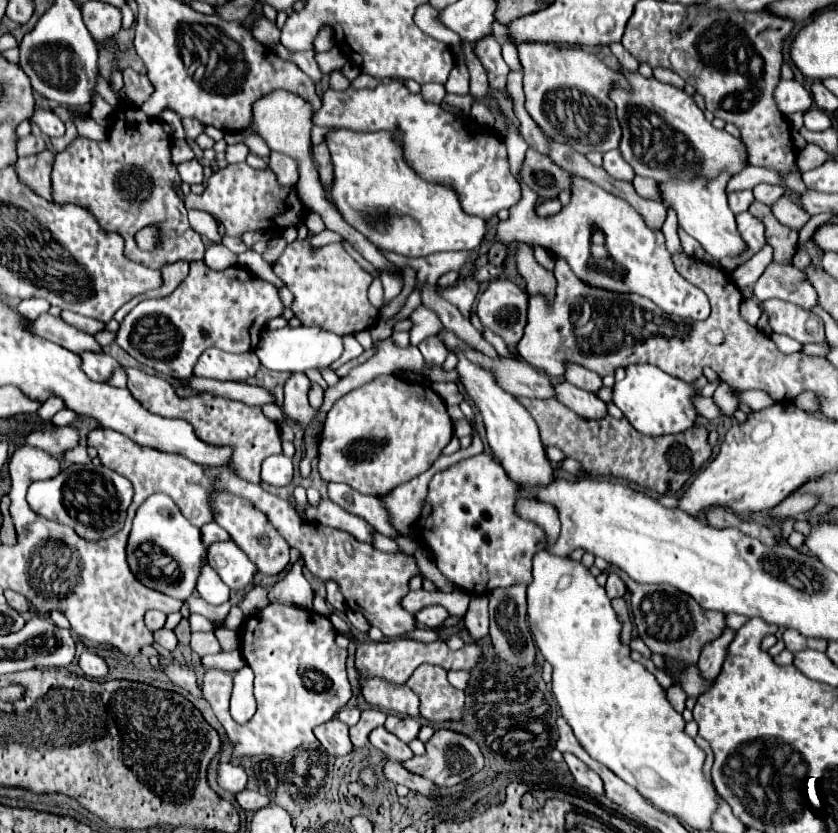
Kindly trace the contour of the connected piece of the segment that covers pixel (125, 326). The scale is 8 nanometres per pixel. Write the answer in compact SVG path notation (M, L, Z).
M192 261L188 277L176 287L172 295L164 299L144 299L124 317L118 329L116 343L134 359L152 367L154 371L160 371L164 375L172 375L176 371L178 377L188 379L192 377L198 357L210 347L218 347L228 353L244 353L254 349L260 343L260 333L266 329L266 323L274 317L280 317L282 311L284 305L280 299L280 289L274 287L270 281L256 277L246 267L230 265L224 271L214 271L202 261Z

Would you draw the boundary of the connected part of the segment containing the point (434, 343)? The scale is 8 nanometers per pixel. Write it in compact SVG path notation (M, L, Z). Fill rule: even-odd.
M426 337L426 339L418 345L418 349L422 355L424 355L426 363L430 363L430 365L440 365L440 363L444 363L444 359L446 359L446 355L448 355L444 343L442 343L438 337Z

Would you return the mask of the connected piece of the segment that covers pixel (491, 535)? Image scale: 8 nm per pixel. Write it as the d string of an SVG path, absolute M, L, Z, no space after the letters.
M486 453L464 459L454 467L432 477L428 497L422 505L422 515L416 527L416 539L436 557L436 567L466 593L490 593L496 587L510 587L514 583L530 583L530 567L536 549L544 547L544 533L530 521L516 517L516 485L506 477L498 461Z

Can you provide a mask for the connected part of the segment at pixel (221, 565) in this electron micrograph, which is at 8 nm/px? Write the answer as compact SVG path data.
M232 541L212 543L208 547L208 563L220 575L220 579L234 591L244 589L252 583L256 565L246 557L246 553Z

